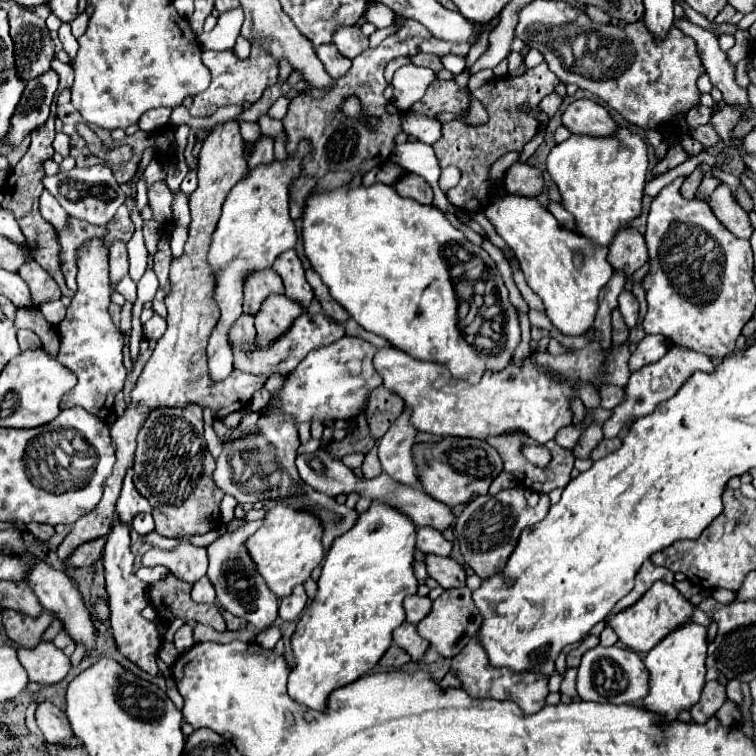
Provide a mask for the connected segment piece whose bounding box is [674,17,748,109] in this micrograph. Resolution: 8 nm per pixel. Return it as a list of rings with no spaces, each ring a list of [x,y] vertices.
[[[682,17],[682,19],[676,19],[674,25],[690,35],[694,41],[696,41],[696,47],[698,47],[698,55],[702,59],[702,65],[712,81],[712,85],[716,85],[726,103],[738,103],[742,105],[742,109],[748,107],[748,97],[746,97],[746,89],[738,87],[736,81],[734,81],[734,67],[728,63],[726,59],[726,53],[720,49],[718,45],[718,37],[698,25],[694,25],[690,19]]]

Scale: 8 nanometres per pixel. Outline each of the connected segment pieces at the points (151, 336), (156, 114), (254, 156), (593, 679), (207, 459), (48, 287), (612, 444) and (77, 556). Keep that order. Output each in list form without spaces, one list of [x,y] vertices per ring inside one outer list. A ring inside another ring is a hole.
[[[152,315],[152,319],[148,319],[144,323],[144,337],[150,341],[150,343],[156,343],[166,331],[166,321],[160,317],[160,315]]]
[[[162,107],[162,109],[154,109],[154,111],[146,111],[146,115],[142,115],[142,119],[138,121],[140,129],[146,133],[154,133],[162,127],[168,125],[168,117],[170,117],[170,109]]]
[[[260,137],[250,145],[250,155],[248,155],[248,165],[256,167],[258,163],[270,163],[274,161],[272,153],[272,137]]]
[[[594,647],[582,655],[578,667],[578,695],[584,701],[596,703],[638,703],[650,691],[650,675],[644,667],[642,657],[628,647]]]
[[[156,407],[146,417],[146,423],[138,431],[138,447],[134,461],[134,485],[136,489],[150,499],[154,507],[154,523],[156,531],[164,537],[186,537],[186,535],[204,535],[222,525],[220,517],[220,501],[224,491],[220,491],[212,481],[214,457],[210,455],[204,439],[204,421],[202,407]]]
[[[28,261],[18,269],[20,277],[26,281],[26,285],[30,287],[30,297],[32,297],[32,305],[40,307],[42,303],[48,301],[56,301],[60,299],[60,287],[54,283],[54,279],[42,271],[42,267],[38,267],[38,263]]]
[[[614,437],[614,439],[602,439],[602,441],[598,443],[598,447],[592,451],[590,459],[592,459],[592,461],[598,461],[598,459],[606,457],[608,453],[616,451],[620,445],[622,445],[622,439],[620,439],[620,437]]]
[[[100,537],[100,539],[94,539],[94,541],[90,541],[90,543],[80,545],[80,547],[72,553],[70,563],[72,563],[74,567],[86,567],[86,565],[96,563],[96,561],[102,557],[104,541],[106,541],[106,539],[104,539],[104,537]]]

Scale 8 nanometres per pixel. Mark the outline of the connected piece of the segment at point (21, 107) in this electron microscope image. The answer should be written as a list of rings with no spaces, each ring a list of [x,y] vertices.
[[[54,69],[42,73],[38,79],[26,81],[26,89],[14,111],[10,135],[2,143],[18,145],[22,137],[26,137],[34,127],[40,127],[48,119],[56,89],[58,89],[58,73]]]

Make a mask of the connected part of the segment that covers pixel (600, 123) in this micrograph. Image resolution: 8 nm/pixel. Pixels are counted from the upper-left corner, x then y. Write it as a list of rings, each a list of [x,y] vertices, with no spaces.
[[[592,99],[572,101],[562,115],[562,123],[576,135],[612,137],[618,131],[618,125],[608,109]]]

